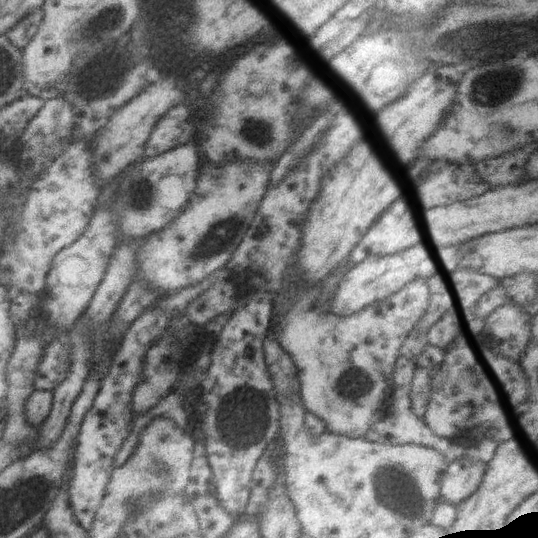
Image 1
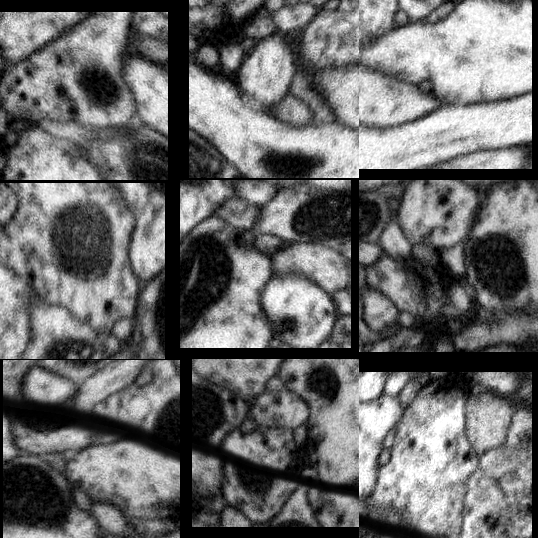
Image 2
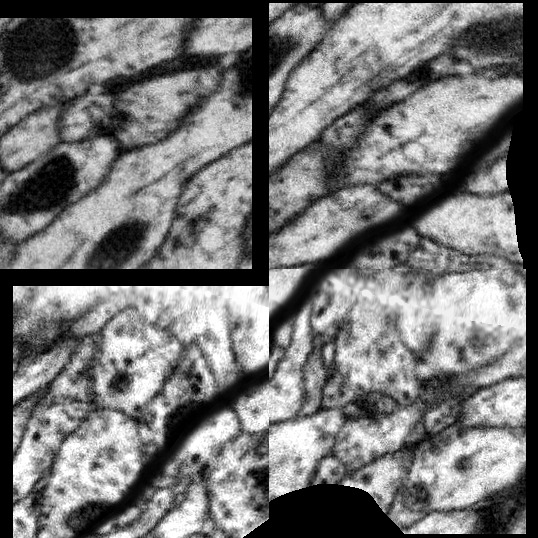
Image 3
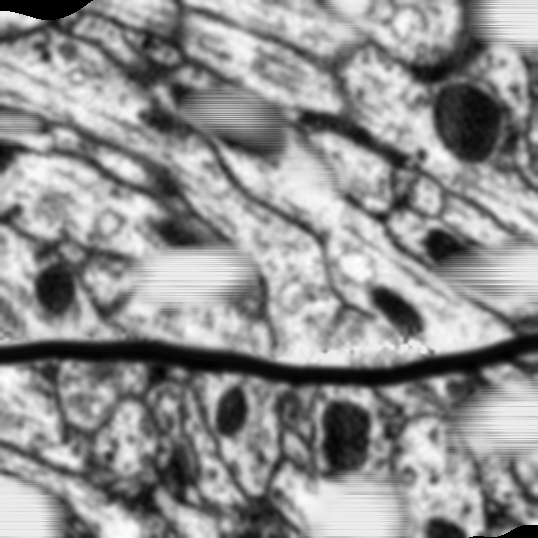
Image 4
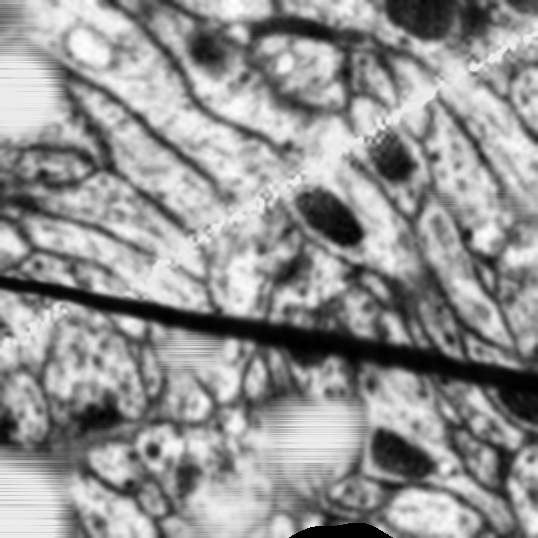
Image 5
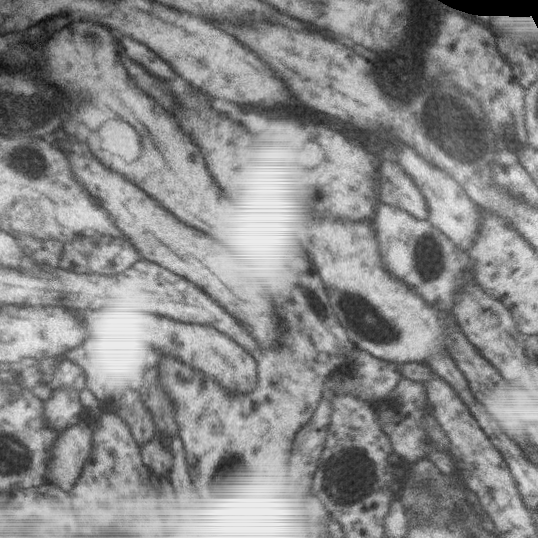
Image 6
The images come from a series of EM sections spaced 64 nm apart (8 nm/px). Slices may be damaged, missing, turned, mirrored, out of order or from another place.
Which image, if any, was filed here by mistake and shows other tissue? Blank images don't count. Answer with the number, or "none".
2

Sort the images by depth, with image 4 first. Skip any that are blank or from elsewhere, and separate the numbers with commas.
4, 3, 5, 6, 1

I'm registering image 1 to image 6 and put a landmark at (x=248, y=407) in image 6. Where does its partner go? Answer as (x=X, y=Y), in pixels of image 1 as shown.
(x=332, y=328)

